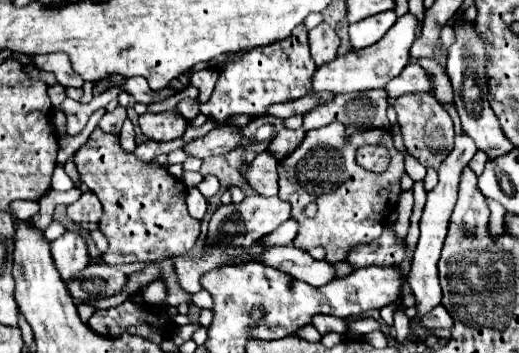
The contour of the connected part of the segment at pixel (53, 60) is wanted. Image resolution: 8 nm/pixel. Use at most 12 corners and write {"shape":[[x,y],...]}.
{"shape":[[64,52],[40,54],[36,66],[54,72],[58,84],[82,88],[84,80],[72,70]]}

